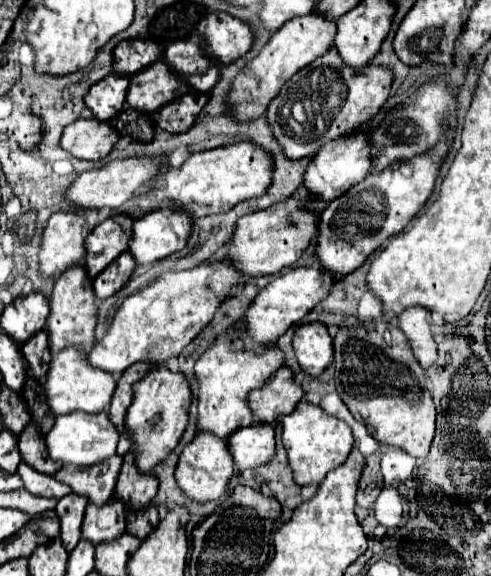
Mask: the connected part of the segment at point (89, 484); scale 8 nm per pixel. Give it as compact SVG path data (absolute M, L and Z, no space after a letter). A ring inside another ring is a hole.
M110 455L94 467L64 465L54 477L72 487L74 493L88 497L96 505L104 505L114 497L116 477L122 467L120 455Z

